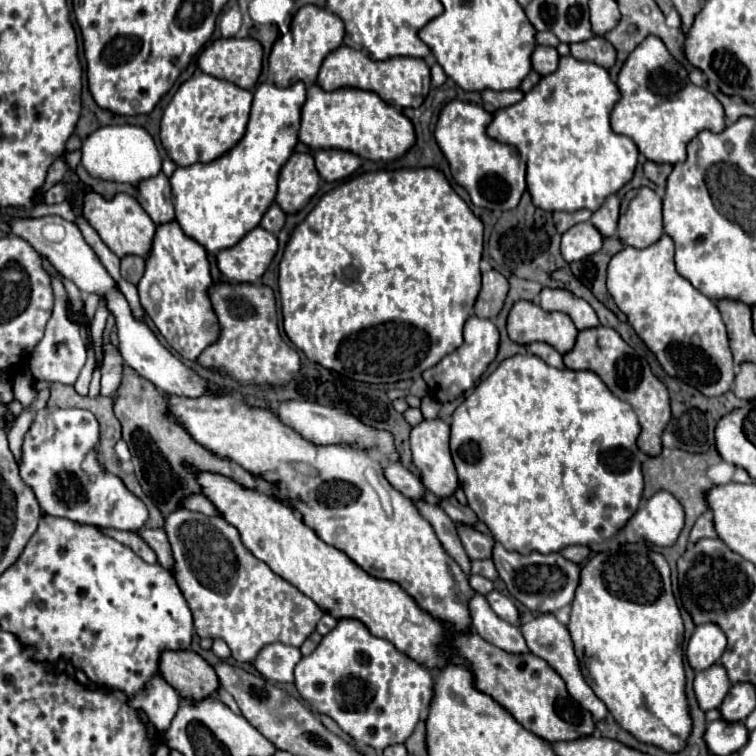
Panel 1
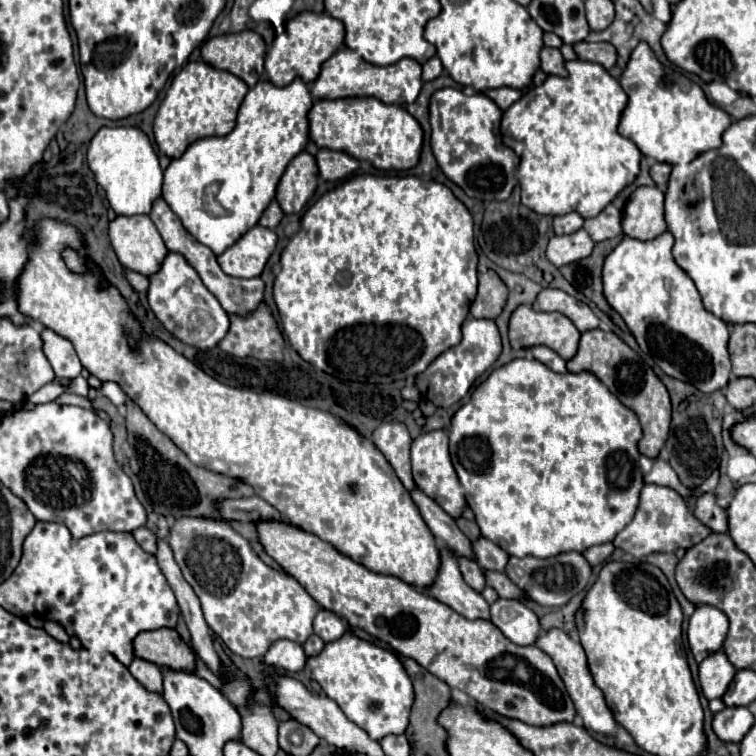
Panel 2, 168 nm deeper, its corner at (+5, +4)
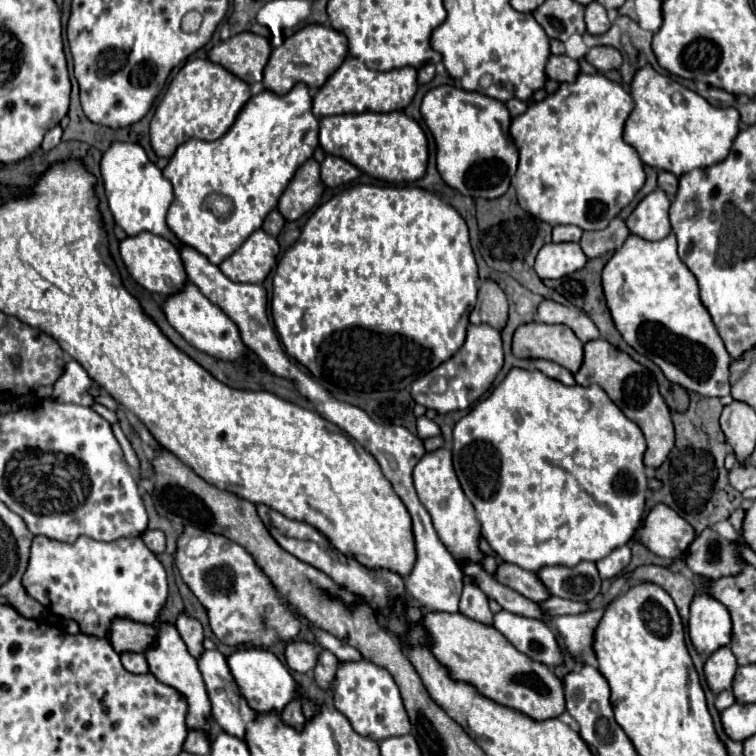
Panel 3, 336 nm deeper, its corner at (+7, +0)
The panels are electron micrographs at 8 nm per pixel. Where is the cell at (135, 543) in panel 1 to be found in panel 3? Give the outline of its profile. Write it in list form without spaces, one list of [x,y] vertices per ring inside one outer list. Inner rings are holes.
[[[144,531],[144,535],[142,535],[142,541],[146,543],[146,547],[152,551],[152,553],[156,553],[156,555],[160,555],[160,553],[164,553],[164,549],[166,549],[166,539],[164,539],[164,533],[162,531]]]

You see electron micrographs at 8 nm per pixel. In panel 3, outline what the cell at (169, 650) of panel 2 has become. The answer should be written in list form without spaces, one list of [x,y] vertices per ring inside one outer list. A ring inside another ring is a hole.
[[[116,619],[110,629],[110,639],[116,653],[146,653],[156,643],[156,627],[134,623],[128,619]]]

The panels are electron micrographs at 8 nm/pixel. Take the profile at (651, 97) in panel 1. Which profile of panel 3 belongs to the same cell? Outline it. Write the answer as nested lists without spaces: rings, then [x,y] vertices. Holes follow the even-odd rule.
[[[652,67],[636,71],[630,83],[630,95],[636,105],[626,119],[624,141],[638,151],[646,165],[680,177],[692,169],[710,167],[728,155],[740,121],[734,107],[714,107],[698,93],[672,77],[656,73]]]

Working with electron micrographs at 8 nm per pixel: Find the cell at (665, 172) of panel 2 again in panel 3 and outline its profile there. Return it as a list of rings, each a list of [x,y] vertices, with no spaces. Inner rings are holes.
[[[660,171],[660,173],[658,173],[658,187],[660,187],[662,191],[666,191],[666,195],[672,199],[672,197],[676,195],[676,189],[678,189],[678,179],[676,179],[676,175],[672,175],[672,173],[668,173],[668,171]]]

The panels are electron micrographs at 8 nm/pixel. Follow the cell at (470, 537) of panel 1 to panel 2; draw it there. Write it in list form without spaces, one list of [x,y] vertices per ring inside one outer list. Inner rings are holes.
[[[480,537],[478,541],[474,541],[474,553],[478,555],[476,561],[482,569],[504,573],[504,567],[508,563],[508,553],[502,551],[496,543]]]

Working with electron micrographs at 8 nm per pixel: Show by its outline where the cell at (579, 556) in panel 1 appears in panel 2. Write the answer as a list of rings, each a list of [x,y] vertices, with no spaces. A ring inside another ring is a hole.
[[[604,543],[604,545],[598,545],[598,547],[590,547],[590,551],[584,551],[584,557],[588,559],[590,565],[600,565],[612,555],[612,551],[614,551],[614,545]]]

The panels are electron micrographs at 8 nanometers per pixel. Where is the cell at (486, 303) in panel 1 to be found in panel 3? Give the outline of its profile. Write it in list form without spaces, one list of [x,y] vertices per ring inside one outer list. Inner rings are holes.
[[[484,279],[478,289],[478,303],[470,315],[472,323],[486,323],[498,331],[506,325],[508,301],[496,281]]]

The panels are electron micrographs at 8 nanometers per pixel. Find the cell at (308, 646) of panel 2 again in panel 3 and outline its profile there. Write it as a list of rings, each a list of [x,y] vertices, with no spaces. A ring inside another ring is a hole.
[[[320,649],[320,655],[318,655],[318,663],[316,663],[316,683],[322,687],[322,689],[328,689],[330,687],[330,681],[334,679],[334,671],[336,671],[336,665],[338,665],[338,659],[326,651],[326,649]]]

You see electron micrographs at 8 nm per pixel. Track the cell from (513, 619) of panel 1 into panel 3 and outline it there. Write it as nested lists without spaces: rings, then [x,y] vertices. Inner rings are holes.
[[[510,611],[494,613],[494,627],[524,655],[554,667],[562,661],[560,647],[556,645],[554,633],[540,619],[516,615]]]

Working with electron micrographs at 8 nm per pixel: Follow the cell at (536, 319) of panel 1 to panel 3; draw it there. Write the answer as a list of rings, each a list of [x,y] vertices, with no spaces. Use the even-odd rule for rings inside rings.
[[[524,323],[512,339],[512,353],[522,359],[548,359],[572,373],[582,363],[582,343],[566,325]]]

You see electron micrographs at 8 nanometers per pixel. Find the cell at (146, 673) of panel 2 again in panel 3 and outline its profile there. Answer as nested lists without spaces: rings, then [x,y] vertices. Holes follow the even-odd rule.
[[[122,653],[120,657],[122,657],[122,665],[126,671],[130,671],[134,675],[148,673],[148,663],[142,653]]]

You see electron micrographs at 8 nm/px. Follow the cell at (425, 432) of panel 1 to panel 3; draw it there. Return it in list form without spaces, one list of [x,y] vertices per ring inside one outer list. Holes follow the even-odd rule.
[[[442,447],[438,451],[426,453],[414,467],[414,485],[416,485],[416,491],[418,491],[422,505],[428,509],[428,513],[432,517],[432,523],[434,523],[438,537],[448,547],[448,551],[454,555],[454,559],[458,563],[462,563],[464,559],[480,561],[482,559],[480,549],[478,549],[480,521],[476,519],[472,503],[466,499],[466,495],[458,483],[458,477],[456,477],[454,467],[452,467],[450,449]]]

